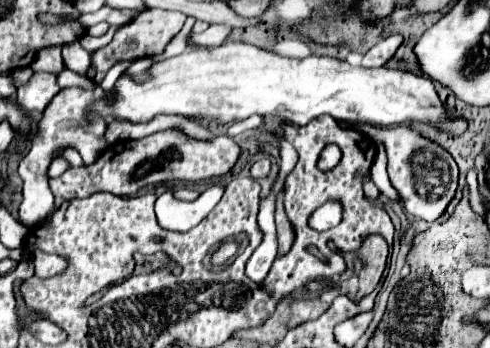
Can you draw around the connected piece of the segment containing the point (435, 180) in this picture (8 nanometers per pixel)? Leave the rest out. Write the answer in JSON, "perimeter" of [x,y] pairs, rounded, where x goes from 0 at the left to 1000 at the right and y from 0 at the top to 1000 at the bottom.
{"perimeter":[[[731,353],[722,365],[739,382],[751,382],[759,399],[780,399],[780,417],[788,422],[792,440],[792,503],[820,566],[829,612],[878,641],[894,635],[906,618],[914,583],[927,572],[935,537],[935,474],[922,457],[922,445],[906,434],[898,417],[857,394],[849,376],[824,359],[784,371]]]}

